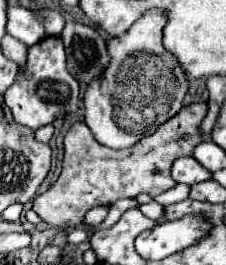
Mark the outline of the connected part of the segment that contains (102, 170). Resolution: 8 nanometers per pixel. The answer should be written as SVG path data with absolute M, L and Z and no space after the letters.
M204 102L198 104L190 104L184 106L174 118L170 118L168 122L164 122L152 136L142 138L138 144L134 144L132 148L124 148L124 150L114 150L114 148L106 148L102 146L92 134L90 128L84 122L76 122L70 126L68 134L64 136L64 162L62 162L62 172L58 176L58 180L50 186L48 192L40 194L38 198L34 198L34 212L48 224L56 226L56 228L76 228L80 226L80 218L84 218L84 214L94 208L94 206L102 206L102 204L114 204L120 198L136 198L138 194L150 194L150 196L158 196L170 188L176 186L176 182L170 176L170 168L174 164L176 158L180 156L192 156L192 150L204 142L208 136L202 136L200 132L200 124L204 120L208 112L208 106Z

